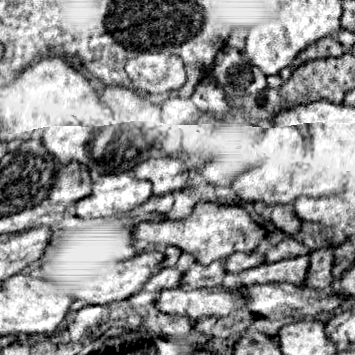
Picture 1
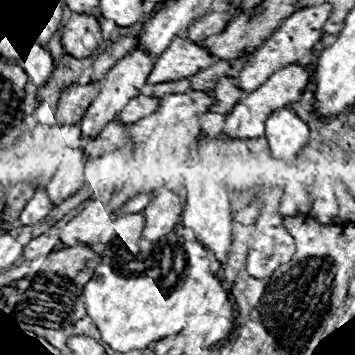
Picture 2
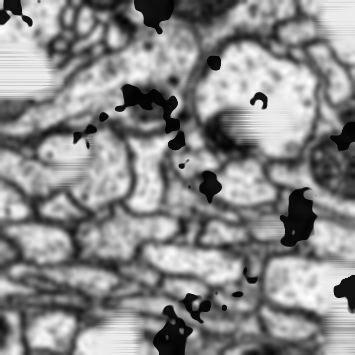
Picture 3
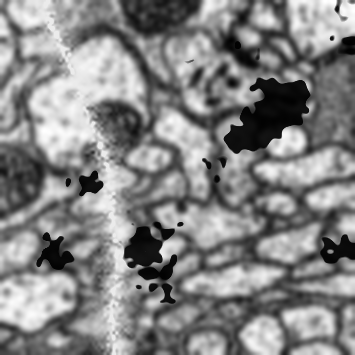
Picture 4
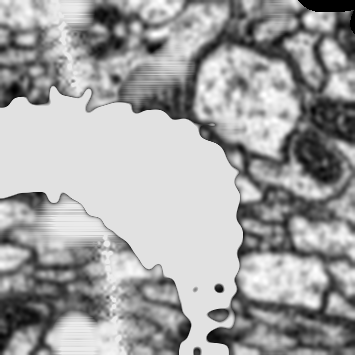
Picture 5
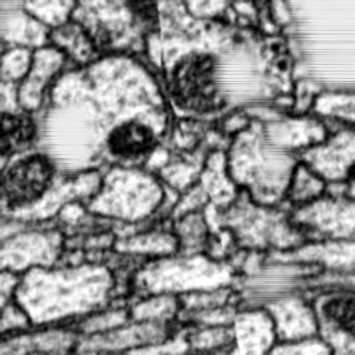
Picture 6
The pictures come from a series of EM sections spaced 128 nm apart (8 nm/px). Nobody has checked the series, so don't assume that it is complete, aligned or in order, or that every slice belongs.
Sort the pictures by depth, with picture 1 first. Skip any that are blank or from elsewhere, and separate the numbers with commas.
1, 2, 4, 3, 6, 5

